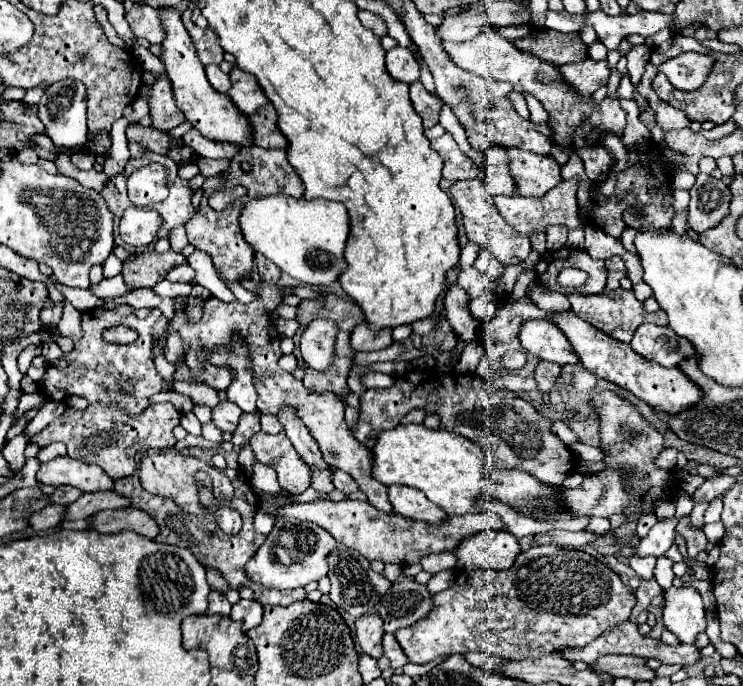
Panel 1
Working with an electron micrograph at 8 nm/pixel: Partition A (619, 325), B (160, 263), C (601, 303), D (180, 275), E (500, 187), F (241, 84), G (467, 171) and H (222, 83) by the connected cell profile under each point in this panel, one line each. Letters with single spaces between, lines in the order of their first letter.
A C
B
D
E
F
G
H

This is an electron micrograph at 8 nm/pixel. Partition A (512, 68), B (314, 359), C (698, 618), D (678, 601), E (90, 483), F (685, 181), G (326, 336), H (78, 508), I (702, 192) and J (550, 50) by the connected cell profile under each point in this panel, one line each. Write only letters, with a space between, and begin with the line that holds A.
A
B G
C D
E
F
H
I
J

